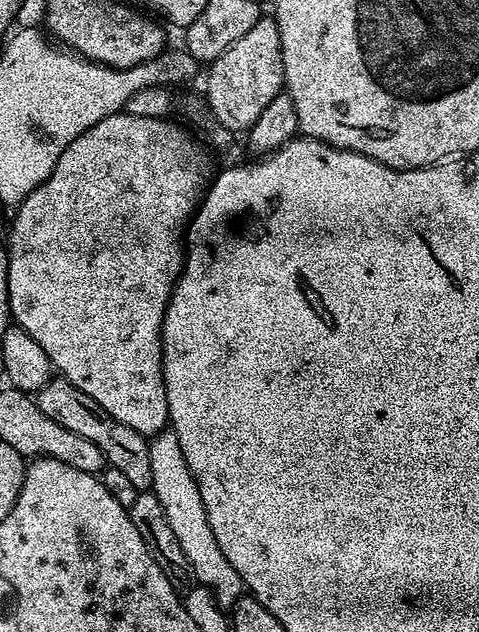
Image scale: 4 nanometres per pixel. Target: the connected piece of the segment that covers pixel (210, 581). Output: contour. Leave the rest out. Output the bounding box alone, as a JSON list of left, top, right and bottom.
[149,429,244,609]

